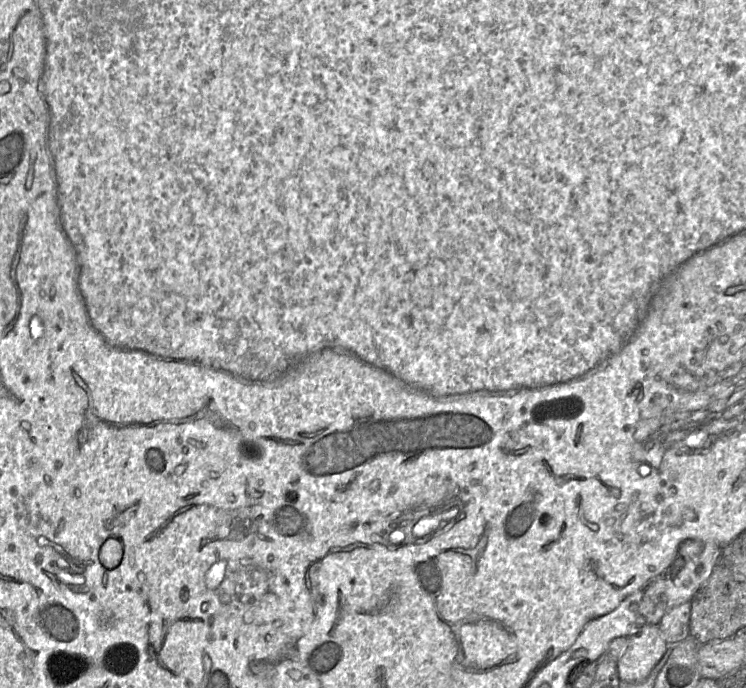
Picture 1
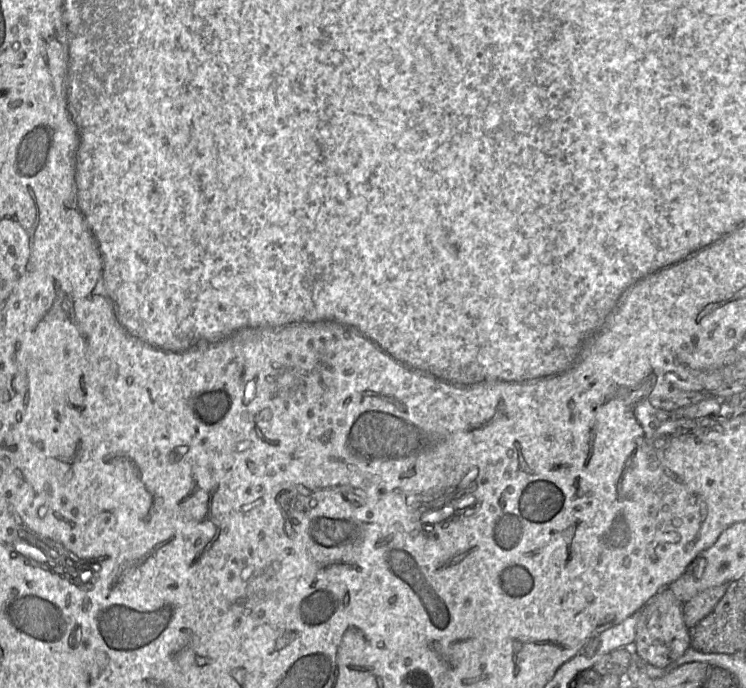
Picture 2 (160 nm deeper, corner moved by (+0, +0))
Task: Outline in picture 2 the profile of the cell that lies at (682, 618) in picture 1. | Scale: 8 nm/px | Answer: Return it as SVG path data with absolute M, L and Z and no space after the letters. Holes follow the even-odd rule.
M729 583L711 587L697 594L683 604L684 622L692 628L713 611L717 603L724 596Z

